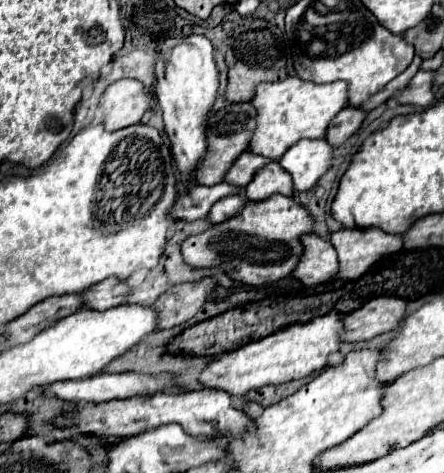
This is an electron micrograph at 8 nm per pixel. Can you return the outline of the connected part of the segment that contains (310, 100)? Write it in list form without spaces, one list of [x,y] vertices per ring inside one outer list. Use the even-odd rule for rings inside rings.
[[[290,76],[282,82],[262,84],[252,100],[258,110],[258,130],[254,132],[254,142],[250,142],[250,152],[268,158],[282,158],[282,154],[302,138],[324,138],[334,116],[348,104],[348,84],[314,84],[298,76]]]

